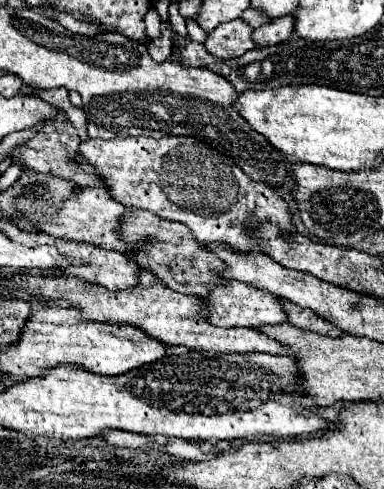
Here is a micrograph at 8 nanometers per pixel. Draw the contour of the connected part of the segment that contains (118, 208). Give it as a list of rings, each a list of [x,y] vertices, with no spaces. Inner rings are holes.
[[[84,187],[78,191],[76,199],[68,199],[62,205],[62,211],[58,213],[58,217],[54,219],[36,219],[36,225],[40,229],[44,229],[46,233],[54,235],[54,237],[62,237],[62,239],[80,239],[86,243],[96,243],[100,247],[108,247],[108,249],[116,249],[116,251],[132,251],[132,243],[124,243],[120,239],[120,221],[128,215],[128,207],[124,207],[122,203],[118,203],[108,189],[100,187],[100,189],[92,189],[92,187]]]

